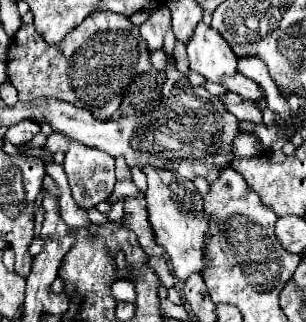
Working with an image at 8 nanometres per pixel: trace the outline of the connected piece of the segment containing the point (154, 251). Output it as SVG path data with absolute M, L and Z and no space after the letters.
M128 197L126 201L130 201L130 203L124 203L126 227L136 233L138 243L140 243L140 247L144 249L144 253L148 257L152 257L152 255L162 257L164 255L164 247L158 245L156 239L154 239L154 231L152 231L152 225L148 221L146 199L144 197Z

